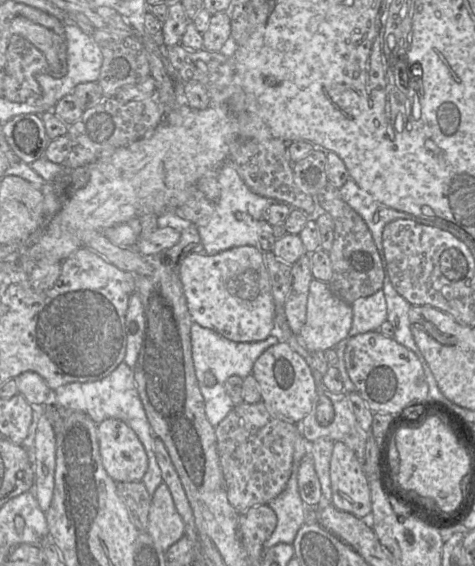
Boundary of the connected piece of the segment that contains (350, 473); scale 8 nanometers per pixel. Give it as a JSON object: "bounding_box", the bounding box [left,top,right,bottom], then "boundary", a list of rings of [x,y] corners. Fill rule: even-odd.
{"bounding_box":[330,442,371,519],"boundary":[[[334,442],[330,460],[331,503],[338,510],[364,519],[371,513],[367,478],[355,453],[342,442]]]}

